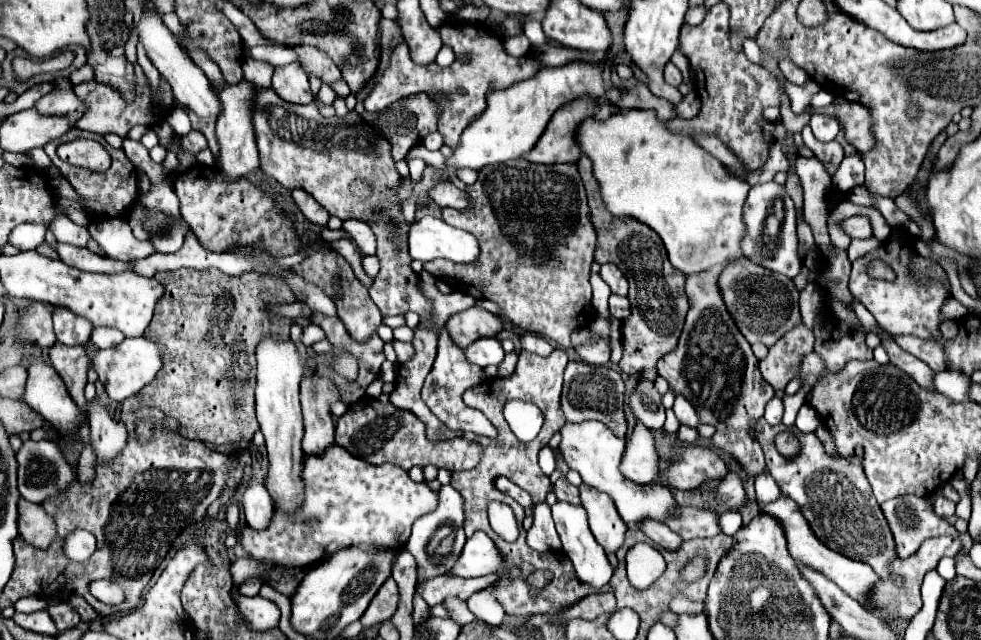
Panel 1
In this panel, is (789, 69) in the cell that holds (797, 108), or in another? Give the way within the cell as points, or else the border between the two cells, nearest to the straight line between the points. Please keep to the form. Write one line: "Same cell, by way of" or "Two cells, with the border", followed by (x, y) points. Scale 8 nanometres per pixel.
Two cells, with the border (779, 71), (781, 71), (784, 74), (784, 77), (788, 79), (788, 81), (798, 86), (803, 86), (809, 80), (809, 78)

